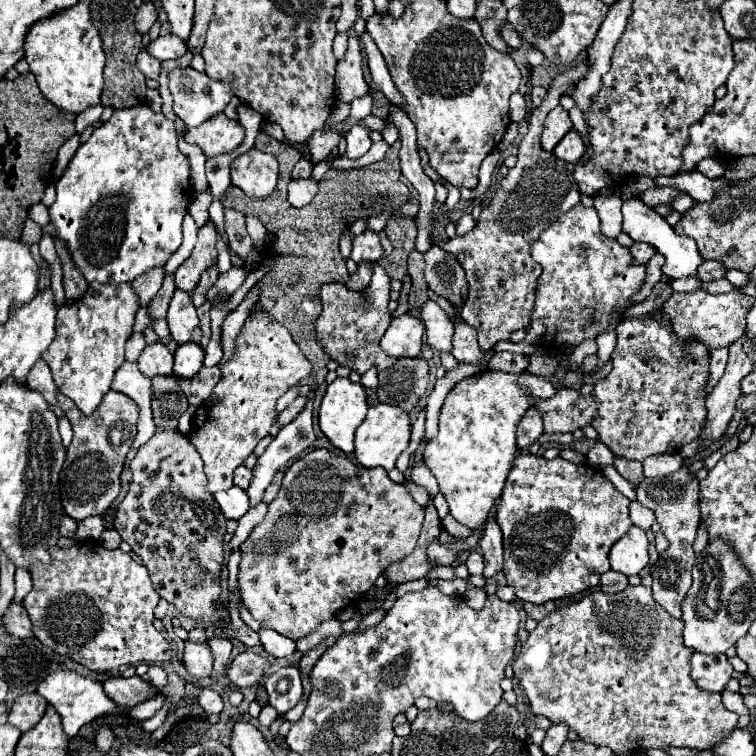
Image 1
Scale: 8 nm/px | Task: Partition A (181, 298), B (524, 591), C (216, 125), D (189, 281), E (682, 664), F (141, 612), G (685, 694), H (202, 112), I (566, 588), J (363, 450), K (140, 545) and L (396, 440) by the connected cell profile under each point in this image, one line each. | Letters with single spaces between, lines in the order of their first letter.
A
B I
C
D
E G
F
H
J L
K

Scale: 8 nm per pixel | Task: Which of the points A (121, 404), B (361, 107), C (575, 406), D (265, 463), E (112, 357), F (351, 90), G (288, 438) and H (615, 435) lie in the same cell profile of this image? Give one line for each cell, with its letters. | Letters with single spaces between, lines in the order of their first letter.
A
B
C
D G
E
F
H

